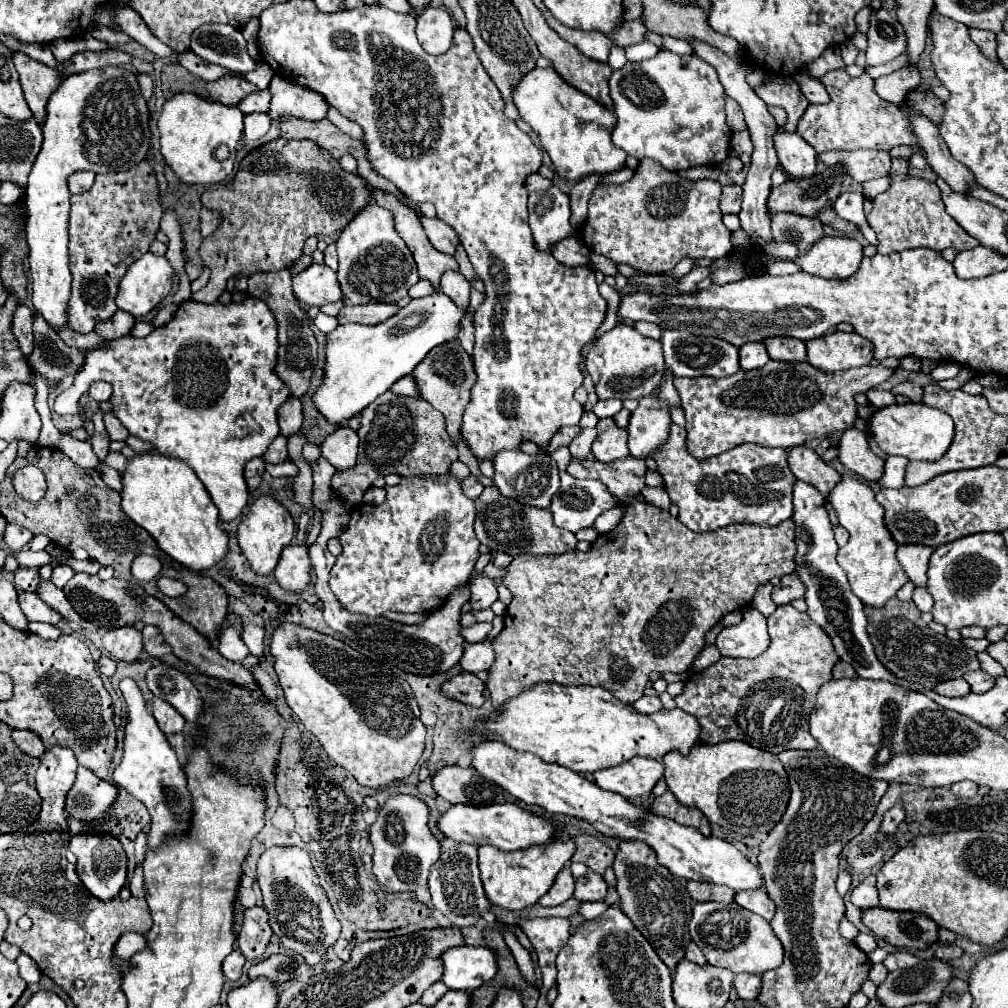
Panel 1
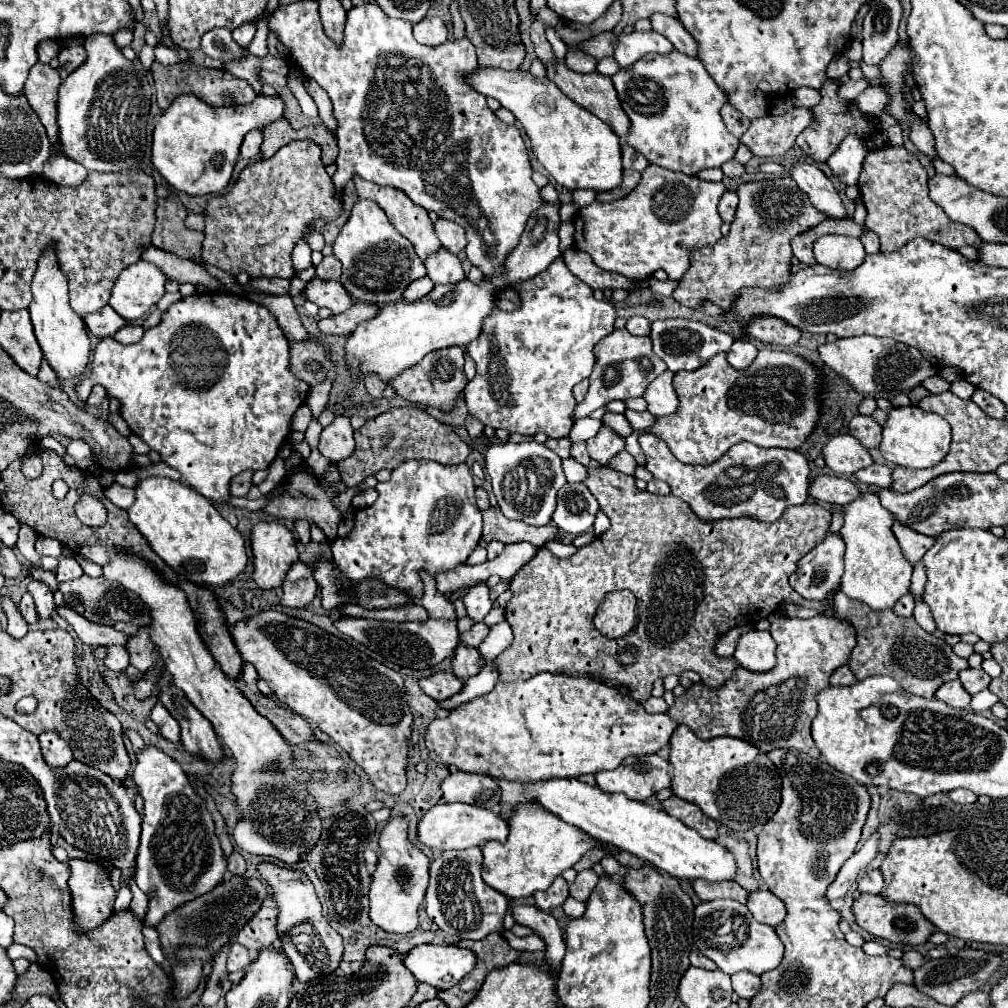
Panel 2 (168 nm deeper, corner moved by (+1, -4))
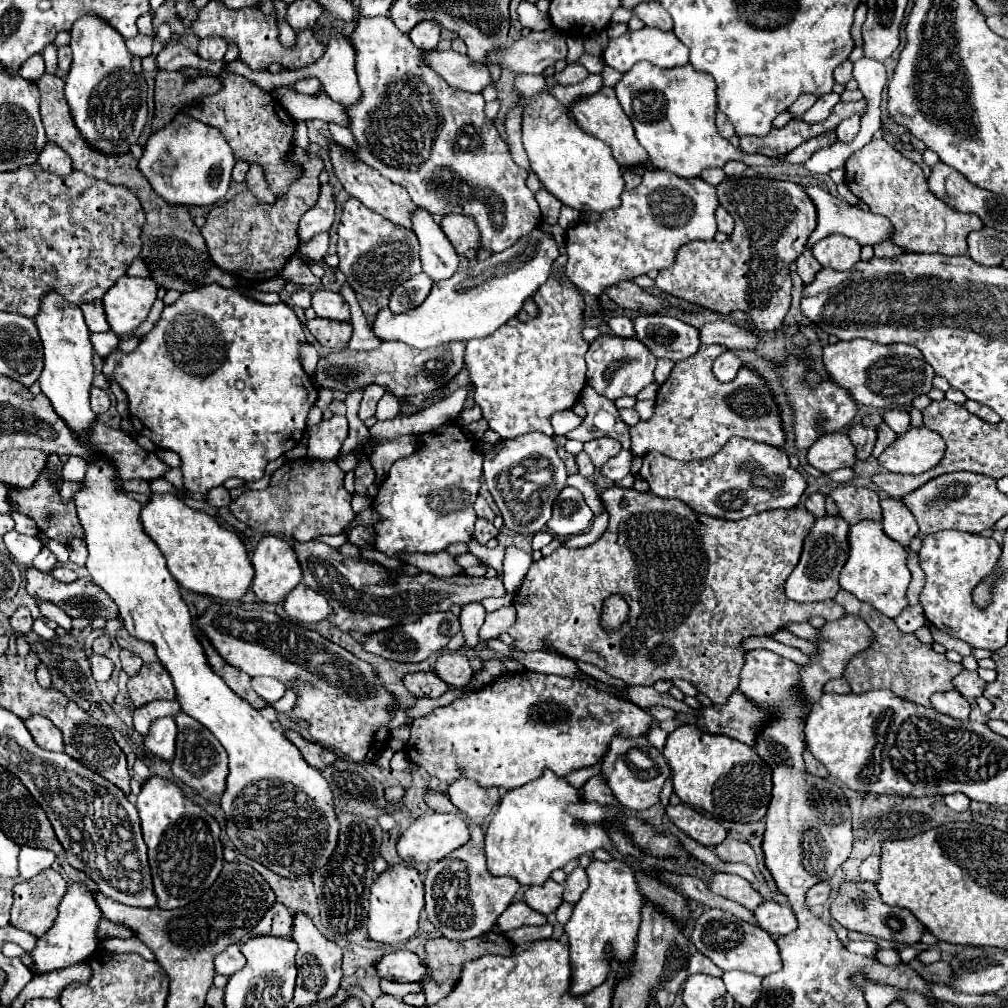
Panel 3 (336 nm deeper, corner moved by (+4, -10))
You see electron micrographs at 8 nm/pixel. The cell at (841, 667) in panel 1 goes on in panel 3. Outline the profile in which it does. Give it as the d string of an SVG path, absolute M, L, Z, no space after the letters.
M839 678L839 680L829 680L825 686L823 686L823 692L835 692L835 694L849 694L851 692L851 686Z

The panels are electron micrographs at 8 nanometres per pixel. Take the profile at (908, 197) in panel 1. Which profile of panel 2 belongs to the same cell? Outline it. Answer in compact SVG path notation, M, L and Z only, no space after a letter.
M886 146L880 150L872 150L866 156L858 188L868 210L866 226L880 236L880 252L884 254L900 250L914 238L928 238L952 250L960 246L982 246L982 240L972 228L952 222L946 212L930 200L926 168L914 154L906 152L904 148Z

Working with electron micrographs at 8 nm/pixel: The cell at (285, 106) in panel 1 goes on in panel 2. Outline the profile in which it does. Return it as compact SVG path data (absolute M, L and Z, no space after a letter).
M182 94L160 116L154 128L152 164L178 192L186 192L190 196L216 194L230 182L246 132L256 128L264 130L274 120L282 118L284 108L286 104L282 96L256 96L246 106L216 108L192 94Z

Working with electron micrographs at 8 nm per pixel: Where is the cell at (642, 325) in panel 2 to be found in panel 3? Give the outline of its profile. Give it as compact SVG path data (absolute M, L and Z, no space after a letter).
M613 316L609 318L609 328L615 336L623 336L623 338L631 338L633 332L633 322L627 316Z

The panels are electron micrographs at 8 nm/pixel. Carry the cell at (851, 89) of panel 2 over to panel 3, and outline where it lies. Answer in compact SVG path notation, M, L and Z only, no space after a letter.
M829 92L825 96L821 96L811 110L807 110L803 116L799 116L799 120L805 120L805 122L823 122L831 114L831 110L833 110L833 106L837 102L839 102L839 94Z

